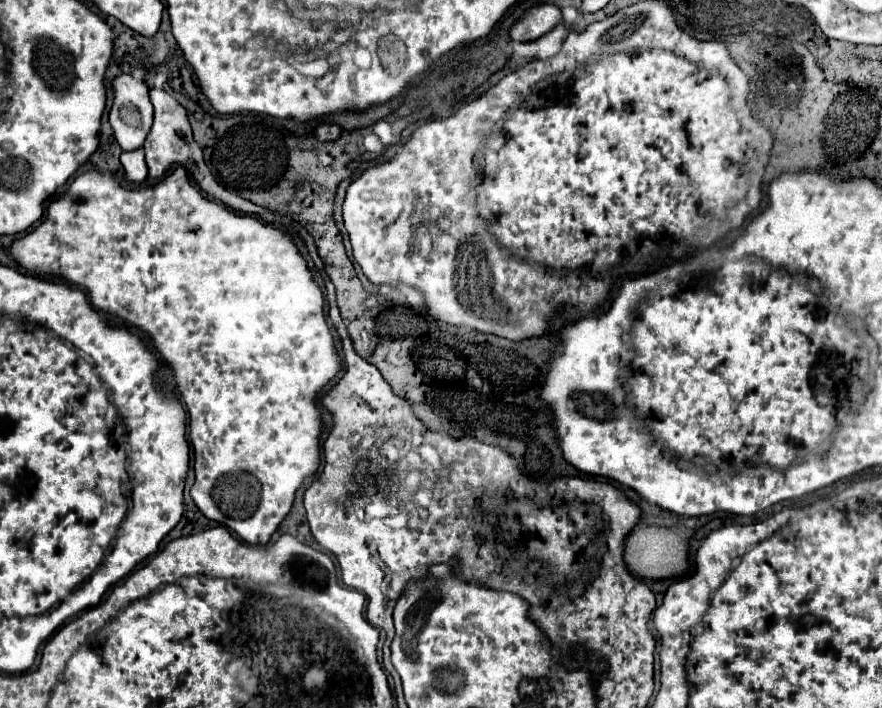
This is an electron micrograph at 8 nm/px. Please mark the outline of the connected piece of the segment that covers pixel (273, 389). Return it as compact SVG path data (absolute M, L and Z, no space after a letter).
M182 166L174 168L168 176L164 176L156 184L146 184L140 188L122 186L112 172L90 170L86 174L76 176L74 182L68 186L68 190L48 204L46 218L42 220L42 224L30 234L14 240L12 246L8 248L8 256L14 258L26 270L32 270L36 274L62 276L64 280L78 284L88 292L91 305L96 310L114 314L150 336L150 340L154 342L154 348L174 372L172 374L174 388L180 394L182 402L186 404L188 416L192 416L190 442L196 456L196 462L194 462L196 482L190 494L194 504L208 520L214 520L226 526L230 532L236 532L236 536L240 536L244 542L266 544L276 532L276 528L280 526L280 522L290 512L296 490L304 484L306 478L318 472L320 434L324 430L324 422L322 422L322 412L320 412L320 406L316 404L316 398L343 368L342 358L336 350L334 338L330 334L330 328L324 316L323 292L314 282L312 272L308 270L308 264L304 256L298 252L292 236L272 224L264 224L256 216L234 214L226 204L204 198L200 188L190 182L188 172Z

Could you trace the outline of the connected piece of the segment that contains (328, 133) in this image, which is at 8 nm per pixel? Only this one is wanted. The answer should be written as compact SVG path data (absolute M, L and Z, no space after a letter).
M320 124L314 128L318 140L338 140L342 136L342 128L338 124Z

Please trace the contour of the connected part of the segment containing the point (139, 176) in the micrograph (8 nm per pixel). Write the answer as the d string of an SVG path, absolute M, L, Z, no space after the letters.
M132 150L132 152L122 152L122 166L126 170L126 178L130 182L144 182L148 176L148 166L144 162L144 150Z

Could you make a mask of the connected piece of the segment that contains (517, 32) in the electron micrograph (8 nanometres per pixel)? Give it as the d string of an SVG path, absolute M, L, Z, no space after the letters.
M538 4L530 6L520 20L516 20L510 28L510 38L516 42L532 42L550 32L554 26L562 22L560 8L554 4Z

